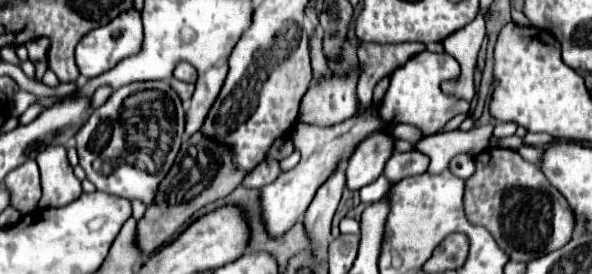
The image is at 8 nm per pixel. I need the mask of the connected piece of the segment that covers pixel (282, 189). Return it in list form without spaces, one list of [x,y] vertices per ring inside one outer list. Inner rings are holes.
[[[369,107],[361,113],[361,117],[343,121],[343,123],[333,125],[333,127],[315,127],[315,125],[299,123],[295,127],[295,133],[289,135],[295,149],[299,149],[299,153],[301,153],[299,165],[293,167],[291,171],[285,171],[271,185],[265,185],[261,189],[261,195],[259,195],[261,219],[263,219],[267,235],[269,237],[281,237],[285,231],[289,231],[303,217],[305,209],[313,201],[315,191],[319,189],[321,183],[327,181],[327,177],[337,169],[337,165],[343,159],[349,159],[349,155],[353,153],[353,149],[357,147],[357,143],[363,137],[367,137],[367,135],[371,135],[383,127],[385,127],[385,123],[379,119],[377,107]]]

